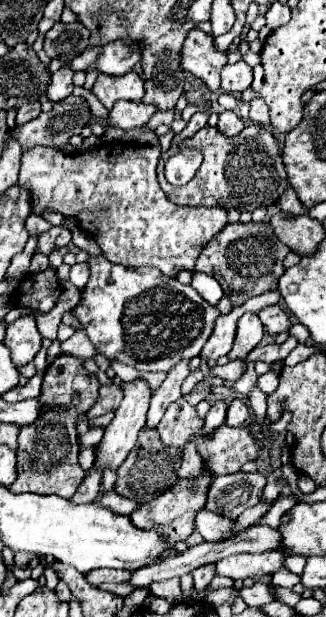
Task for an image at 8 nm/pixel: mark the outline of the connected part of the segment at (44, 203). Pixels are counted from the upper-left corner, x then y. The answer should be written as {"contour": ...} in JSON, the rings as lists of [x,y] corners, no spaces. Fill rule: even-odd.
{"contour":[[[128,142],[102,144],[92,152],[80,152],[76,156],[64,154],[60,150],[54,152],[54,148],[38,146],[22,156],[22,170],[20,170],[18,184],[30,192],[32,214],[54,210],[54,212],[60,212],[62,216],[74,216],[80,228],[94,236],[94,240],[98,242],[98,246],[102,248],[104,256],[110,262],[128,266],[128,268],[154,266],[164,276],[176,276],[182,268],[194,270],[194,262],[200,250],[210,242],[214,234],[218,234],[228,224],[228,218],[226,218],[226,210],[220,206],[190,208],[190,206],[172,204],[164,196],[162,188],[158,186],[158,176],[156,176],[158,156],[160,156],[158,144],[128,144]]]}

